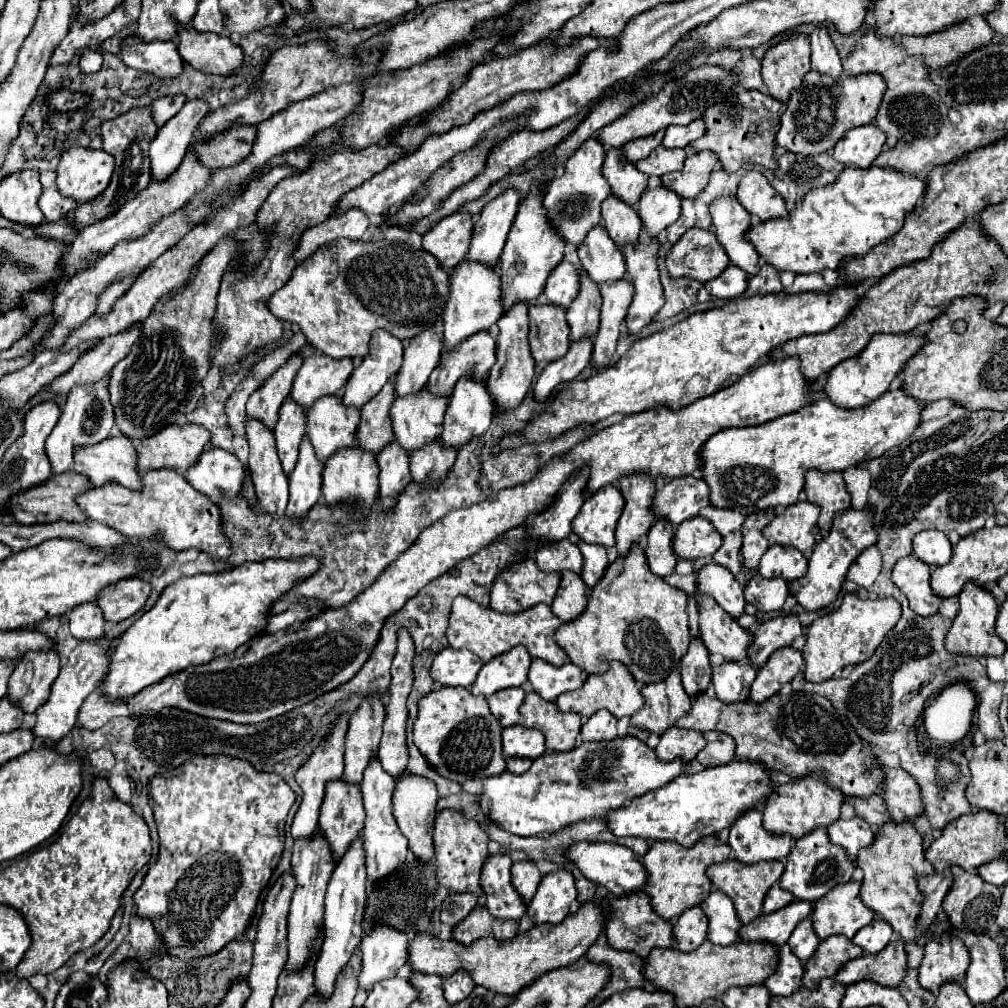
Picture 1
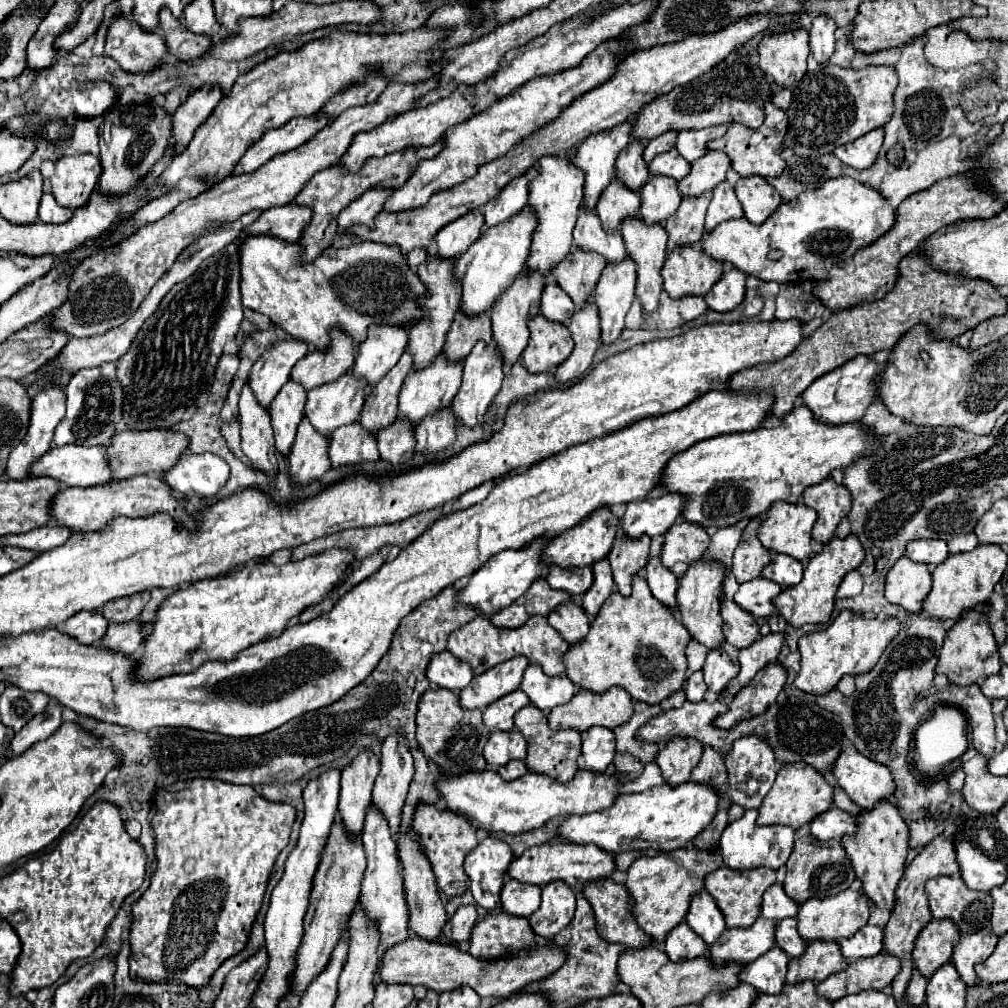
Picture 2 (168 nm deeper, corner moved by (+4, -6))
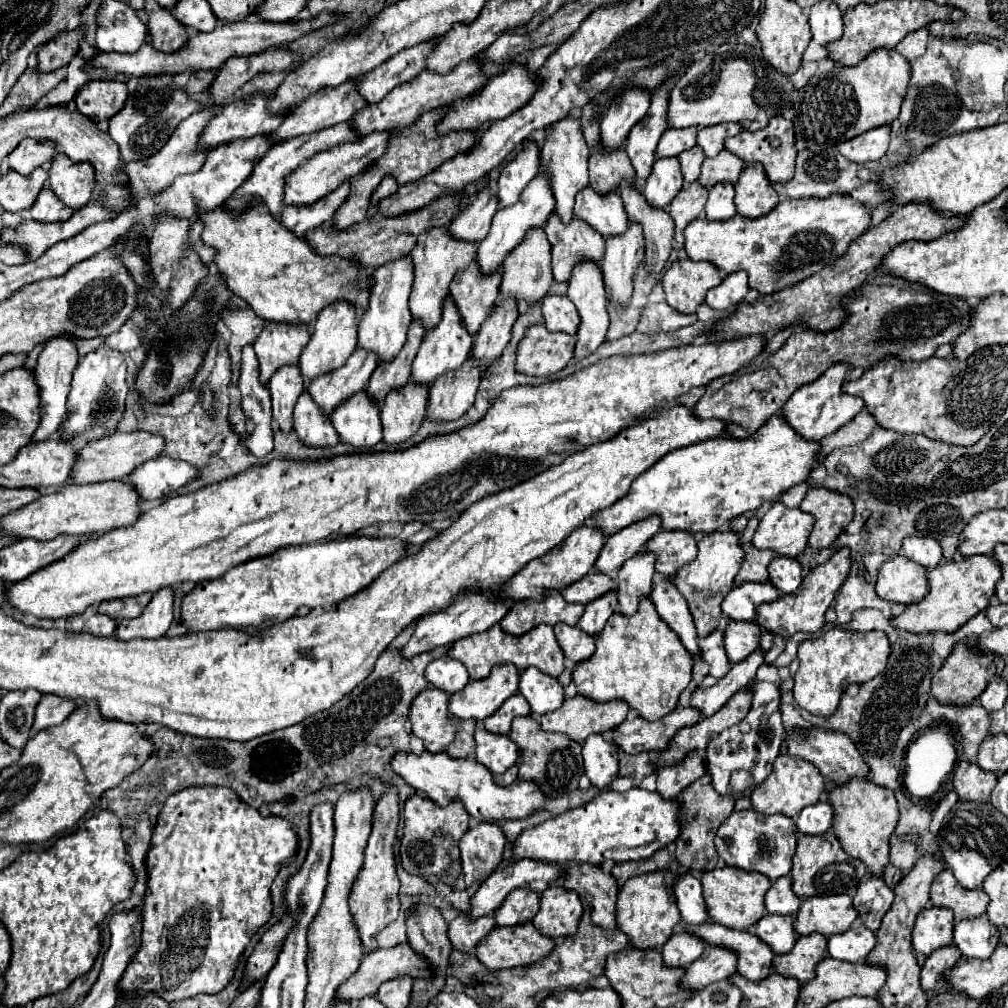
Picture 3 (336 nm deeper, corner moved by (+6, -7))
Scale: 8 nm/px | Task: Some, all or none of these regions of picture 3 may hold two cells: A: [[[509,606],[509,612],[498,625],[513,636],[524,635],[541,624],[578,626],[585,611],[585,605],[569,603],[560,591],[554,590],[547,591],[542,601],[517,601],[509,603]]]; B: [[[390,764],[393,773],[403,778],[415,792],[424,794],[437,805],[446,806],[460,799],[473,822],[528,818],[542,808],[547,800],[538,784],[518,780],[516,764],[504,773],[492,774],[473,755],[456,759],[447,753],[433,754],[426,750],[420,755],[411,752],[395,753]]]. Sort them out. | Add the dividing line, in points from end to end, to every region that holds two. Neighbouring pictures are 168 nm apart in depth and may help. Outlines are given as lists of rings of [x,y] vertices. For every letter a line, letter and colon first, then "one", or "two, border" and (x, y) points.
A: one
B: two, border (494, 774), (492, 779), (499, 785), (508, 785), (518, 780)

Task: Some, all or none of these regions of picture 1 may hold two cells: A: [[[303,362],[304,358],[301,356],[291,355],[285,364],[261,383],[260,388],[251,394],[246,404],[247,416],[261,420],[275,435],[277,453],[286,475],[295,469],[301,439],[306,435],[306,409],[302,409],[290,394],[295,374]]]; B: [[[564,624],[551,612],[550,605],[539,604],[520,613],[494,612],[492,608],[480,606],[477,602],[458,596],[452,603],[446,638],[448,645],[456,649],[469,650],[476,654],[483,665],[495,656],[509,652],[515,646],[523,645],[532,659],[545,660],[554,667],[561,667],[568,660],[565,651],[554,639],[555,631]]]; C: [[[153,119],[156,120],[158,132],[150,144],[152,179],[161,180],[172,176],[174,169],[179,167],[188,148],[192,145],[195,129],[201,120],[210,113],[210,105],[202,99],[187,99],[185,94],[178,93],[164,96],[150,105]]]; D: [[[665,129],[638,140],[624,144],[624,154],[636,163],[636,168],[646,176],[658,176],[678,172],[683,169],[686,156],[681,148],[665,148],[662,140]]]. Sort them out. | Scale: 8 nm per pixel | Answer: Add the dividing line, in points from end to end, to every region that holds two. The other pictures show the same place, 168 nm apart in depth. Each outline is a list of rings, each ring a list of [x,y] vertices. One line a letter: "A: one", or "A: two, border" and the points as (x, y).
A: two, border (289, 392), (283, 398), (278, 408), (278, 418), (272, 430)
B: one
C: two, border (188, 99), (174, 115), (158, 127)
D: two, border (661, 145), (647, 157), (638, 159), (635, 162)

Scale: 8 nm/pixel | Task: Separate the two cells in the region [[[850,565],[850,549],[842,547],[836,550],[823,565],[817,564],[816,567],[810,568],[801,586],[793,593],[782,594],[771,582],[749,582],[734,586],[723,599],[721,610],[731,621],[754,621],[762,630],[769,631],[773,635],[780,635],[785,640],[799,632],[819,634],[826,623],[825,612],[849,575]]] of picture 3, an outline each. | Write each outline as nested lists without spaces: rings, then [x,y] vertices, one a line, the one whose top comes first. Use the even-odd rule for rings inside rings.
[[[842,547],[836,550],[826,563],[823,563],[823,565],[817,564],[816,567],[810,568],[811,570],[803,578],[801,586],[793,593],[781,593],[776,601],[759,605],[754,622],[762,630],[769,631],[773,635],[780,635],[785,640],[799,632],[819,634],[826,623],[825,612],[834,601],[837,591],[843,585],[843,581],[849,575],[850,565],[850,549]]]
[[[749,582],[734,586],[721,603],[723,614],[731,621],[751,622],[758,614],[762,603],[771,603],[780,597],[780,592],[771,582]]]

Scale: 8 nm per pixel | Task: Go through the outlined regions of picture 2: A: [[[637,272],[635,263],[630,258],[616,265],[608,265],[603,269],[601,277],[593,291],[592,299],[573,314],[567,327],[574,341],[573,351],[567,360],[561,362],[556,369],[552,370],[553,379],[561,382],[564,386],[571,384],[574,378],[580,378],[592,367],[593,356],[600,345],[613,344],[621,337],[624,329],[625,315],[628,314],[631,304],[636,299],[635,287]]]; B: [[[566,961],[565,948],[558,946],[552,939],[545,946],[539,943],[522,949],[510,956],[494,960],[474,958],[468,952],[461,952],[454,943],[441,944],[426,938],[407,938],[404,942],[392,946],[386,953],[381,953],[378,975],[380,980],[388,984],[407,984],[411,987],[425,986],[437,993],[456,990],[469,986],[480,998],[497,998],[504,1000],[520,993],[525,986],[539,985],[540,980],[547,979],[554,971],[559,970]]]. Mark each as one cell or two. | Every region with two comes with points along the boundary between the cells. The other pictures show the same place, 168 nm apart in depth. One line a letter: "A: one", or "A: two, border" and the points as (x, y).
A: two, border (592, 298), (599, 320), (600, 344)
B: one

